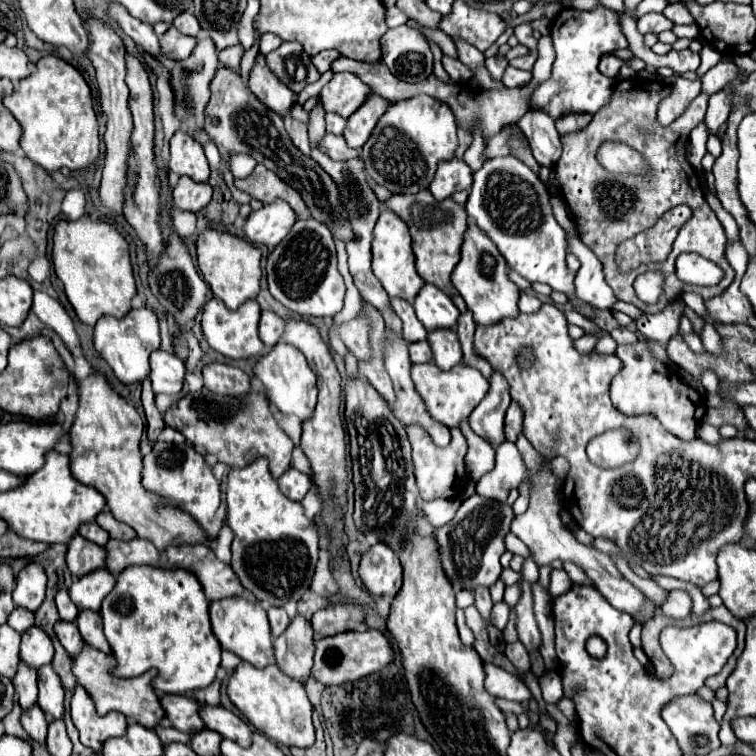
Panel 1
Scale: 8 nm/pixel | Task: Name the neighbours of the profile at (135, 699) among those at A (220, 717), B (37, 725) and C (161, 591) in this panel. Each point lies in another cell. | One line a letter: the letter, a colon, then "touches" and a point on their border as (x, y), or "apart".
A: apart
B: apart
C: touches (131, 676)

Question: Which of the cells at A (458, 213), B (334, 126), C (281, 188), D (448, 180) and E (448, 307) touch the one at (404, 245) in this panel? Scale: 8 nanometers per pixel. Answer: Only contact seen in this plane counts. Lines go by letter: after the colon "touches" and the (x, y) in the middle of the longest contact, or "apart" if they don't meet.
A: touches (410, 240)
B: apart
C: apart
D: apart
E: touches (417, 293)

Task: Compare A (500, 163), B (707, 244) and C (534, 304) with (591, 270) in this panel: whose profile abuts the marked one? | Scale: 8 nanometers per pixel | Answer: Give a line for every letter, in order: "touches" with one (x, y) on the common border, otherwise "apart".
A: touches (579, 296)
B: touches (601, 264)
C: apart

